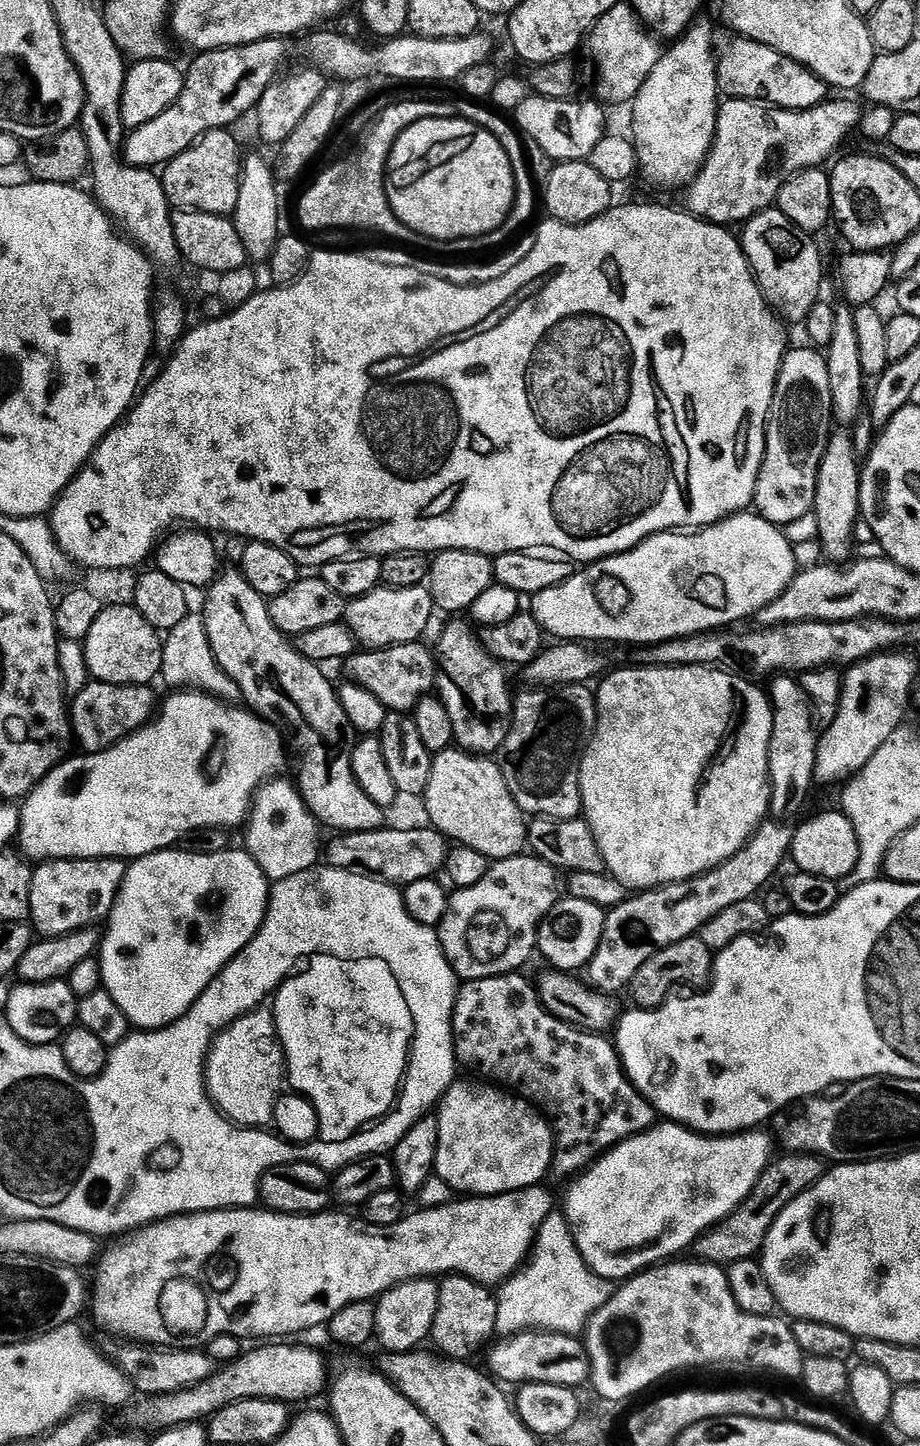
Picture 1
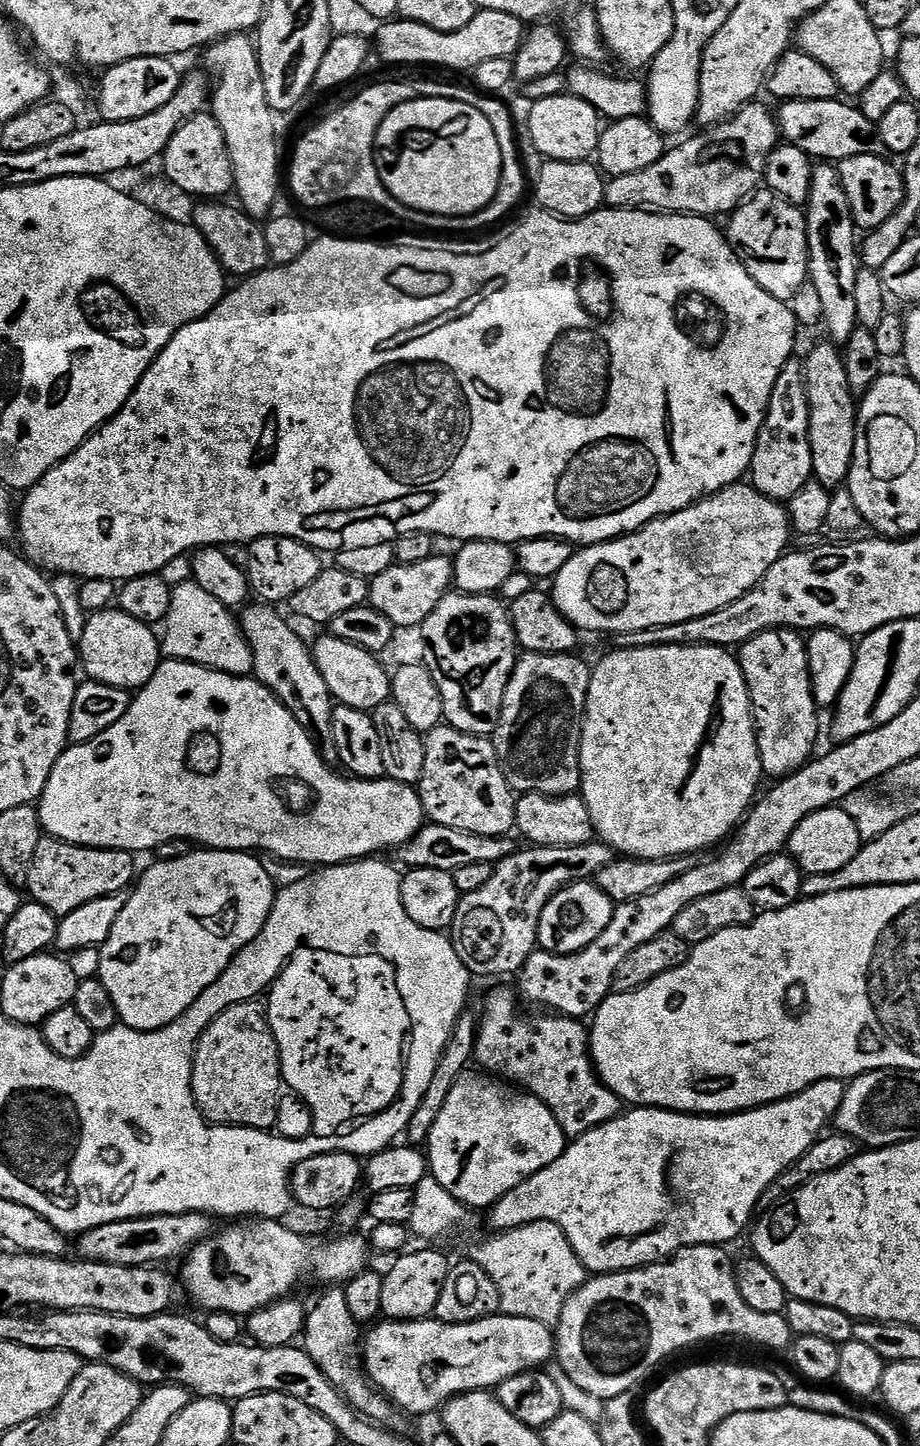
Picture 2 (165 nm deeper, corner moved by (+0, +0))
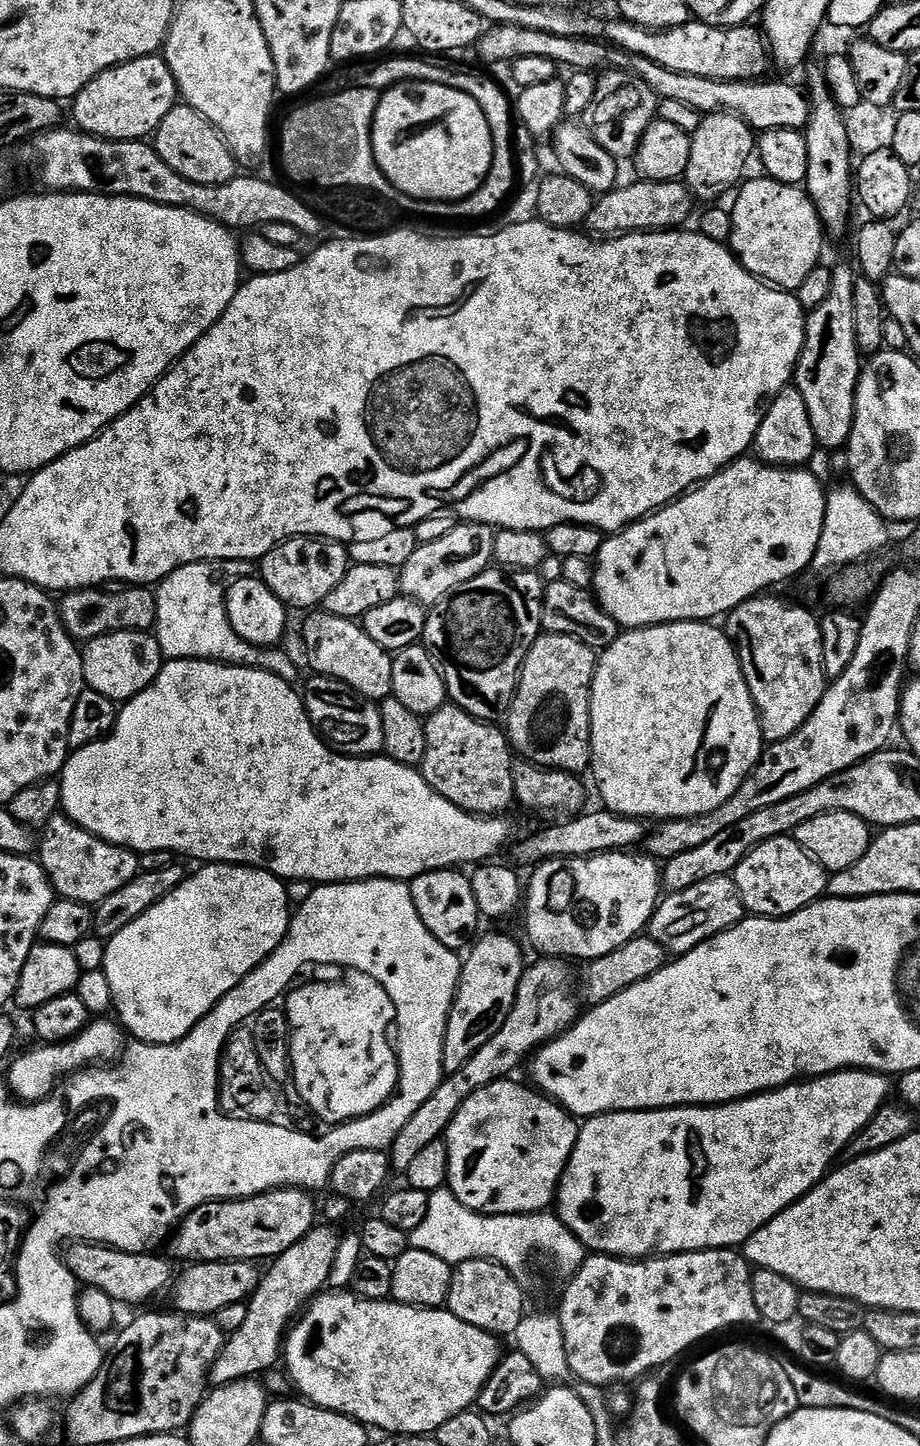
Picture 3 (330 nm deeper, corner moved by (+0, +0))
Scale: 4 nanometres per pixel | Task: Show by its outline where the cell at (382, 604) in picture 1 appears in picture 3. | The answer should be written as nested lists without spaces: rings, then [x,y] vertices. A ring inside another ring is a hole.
[[[457,523],[438,542],[421,544],[404,567],[399,569],[399,591],[403,595],[420,601],[425,606],[437,604],[446,594],[450,594],[462,582],[470,582],[489,567],[492,560],[492,538],[494,532],[486,524]]]

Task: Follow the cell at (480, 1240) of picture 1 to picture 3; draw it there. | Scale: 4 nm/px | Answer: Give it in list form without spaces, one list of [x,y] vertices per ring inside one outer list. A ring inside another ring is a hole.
[[[863,1070],[827,1072],[824,1076],[813,1076],[799,1082],[785,1084],[783,1088],[774,1088],[771,1092],[760,1093],[759,1096],[734,1100],[731,1104],[653,1108],[642,1112],[604,1112],[600,1116],[585,1119],[576,1137],[576,1144],[572,1148],[568,1165],[564,1167],[564,1173],[560,1176],[560,1185],[556,1190],[554,1201],[555,1211],[561,1222],[592,1254],[638,1260],[651,1257],[655,1252],[671,1254],[705,1252],[707,1248],[735,1249],[743,1245],[745,1240],[749,1240],[762,1226],[766,1226],[766,1222],[773,1220],[779,1212],[786,1210],[794,1201],[801,1200],[809,1190],[816,1187],[828,1175],[833,1165],[841,1159],[840,1152],[842,1156],[857,1132],[861,1132],[866,1122],[870,1122],[870,1118],[874,1118],[874,1114],[878,1114],[878,1110],[884,1107],[889,1099],[888,1080],[887,1075]]]

